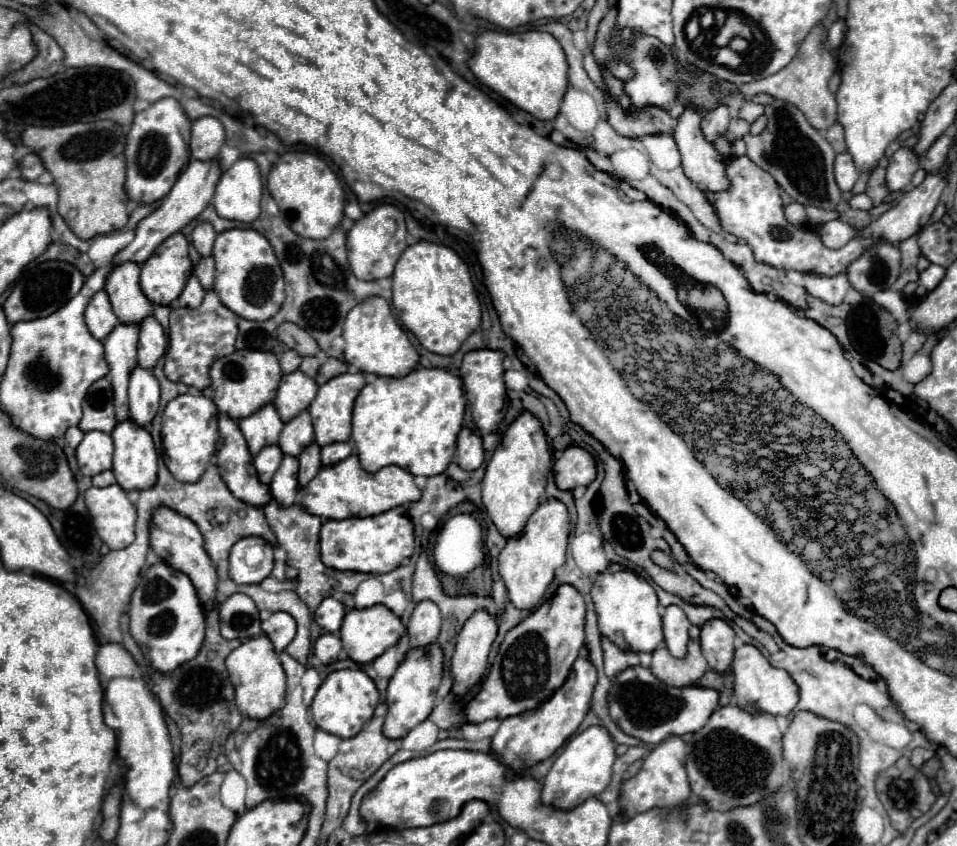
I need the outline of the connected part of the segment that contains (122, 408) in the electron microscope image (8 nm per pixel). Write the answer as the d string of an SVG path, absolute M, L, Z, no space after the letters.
M116 325L116 329L102 341L106 349L106 363L110 367L110 381L114 389L116 419L128 419L128 373L136 367L138 325Z

